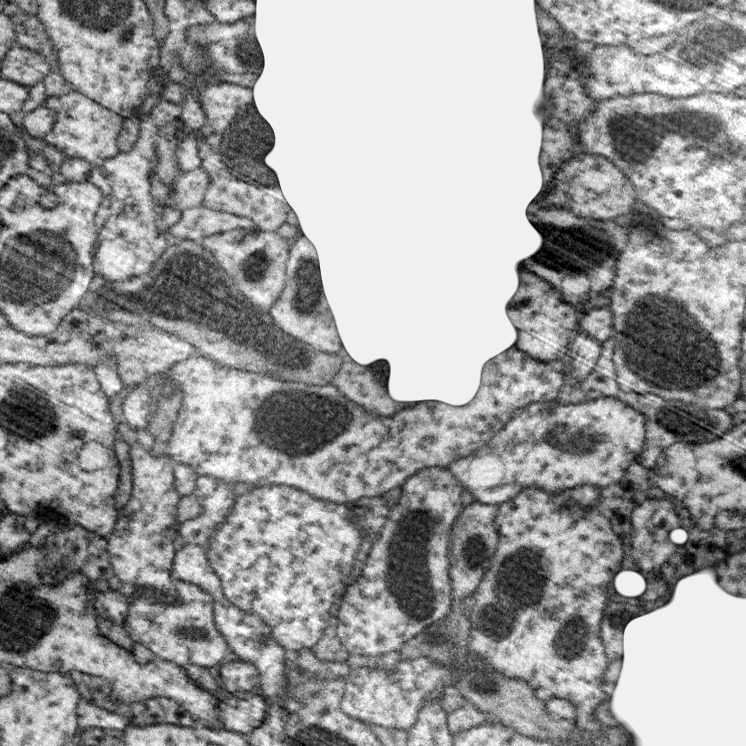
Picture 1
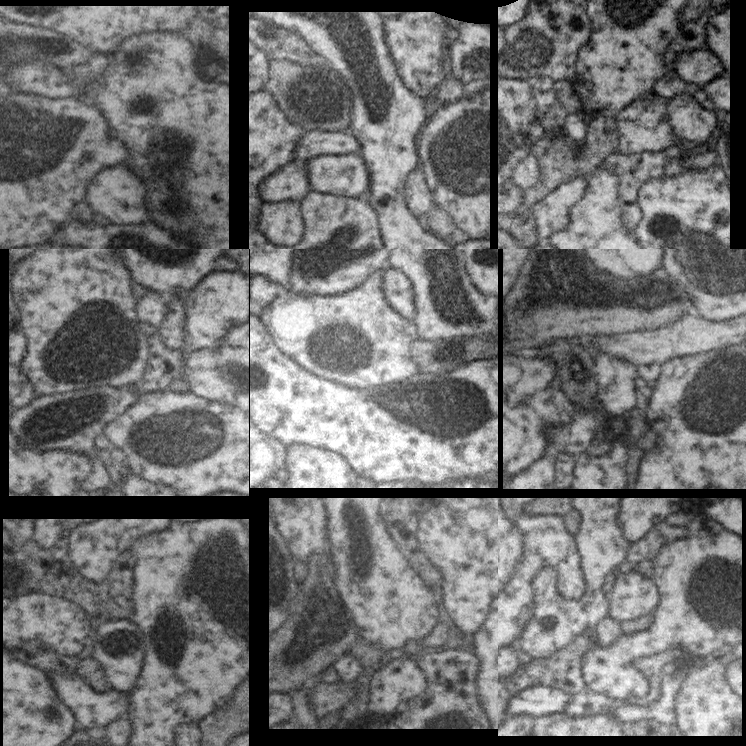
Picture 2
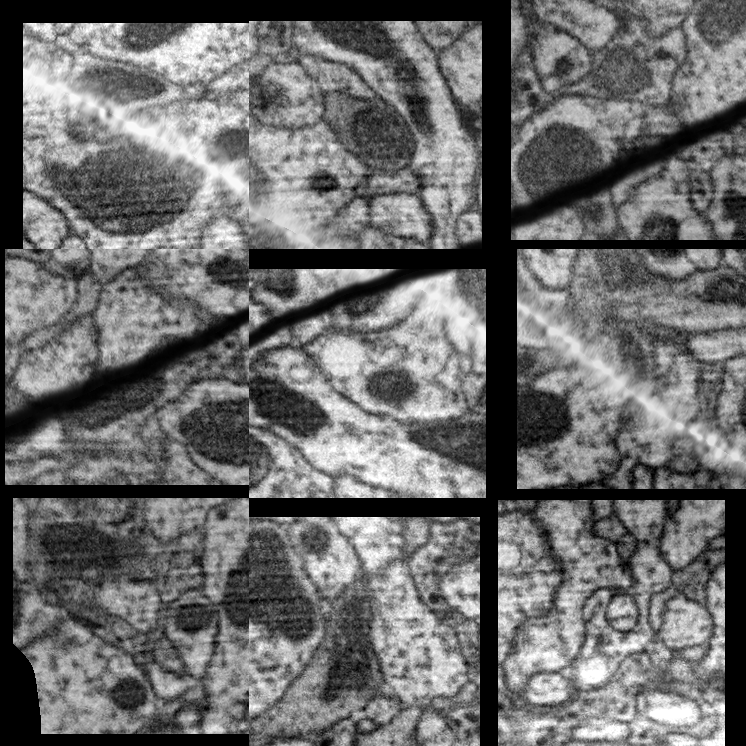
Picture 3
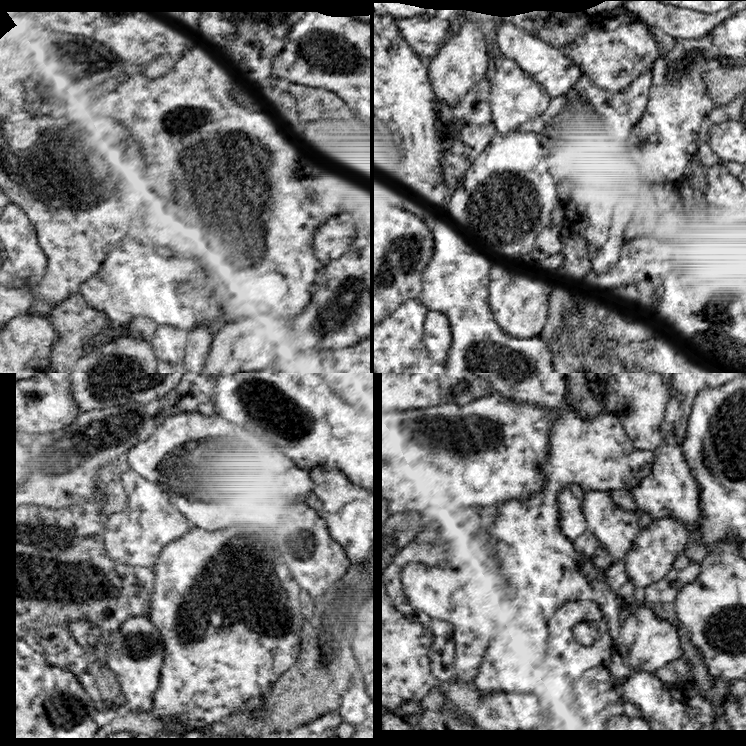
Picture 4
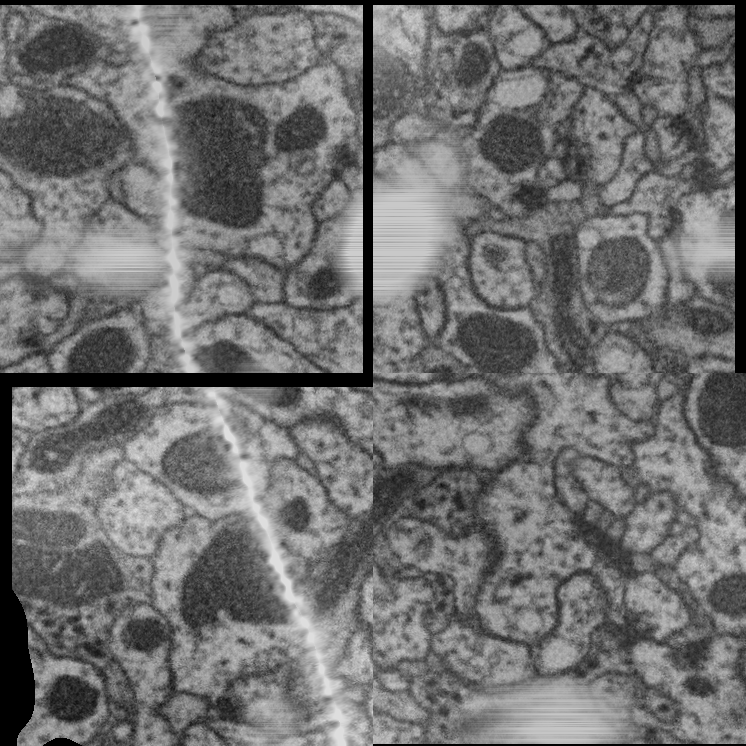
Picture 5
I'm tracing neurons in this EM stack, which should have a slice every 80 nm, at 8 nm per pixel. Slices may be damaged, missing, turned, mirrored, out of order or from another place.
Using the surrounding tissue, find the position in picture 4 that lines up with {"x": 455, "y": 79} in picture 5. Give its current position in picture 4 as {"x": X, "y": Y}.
{"x": 453, "y": 140}

